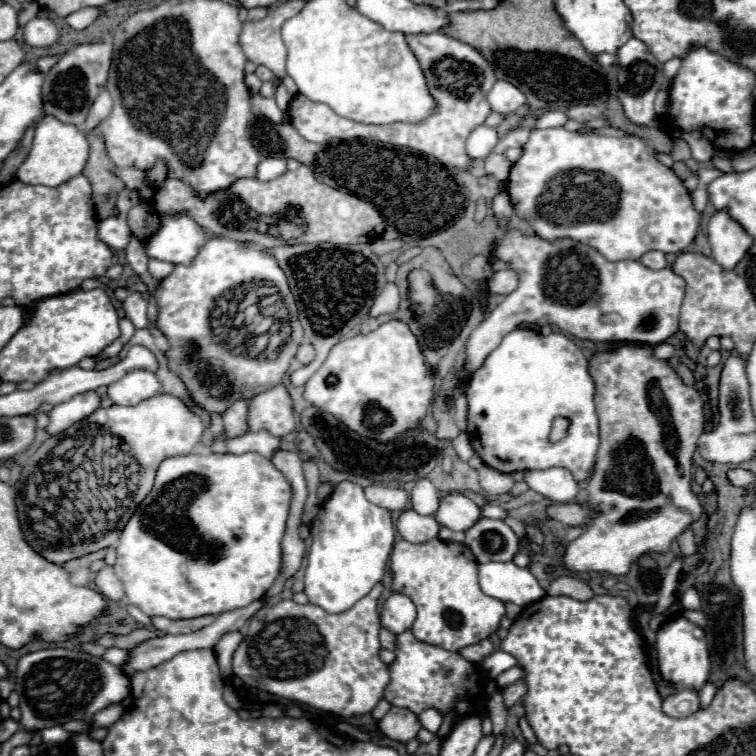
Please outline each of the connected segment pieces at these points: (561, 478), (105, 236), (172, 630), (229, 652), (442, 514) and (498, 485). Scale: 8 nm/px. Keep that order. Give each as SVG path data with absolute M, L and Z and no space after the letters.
M548 468L544 472L526 472L524 480L530 486L530 490L534 490L558 504L572 502L578 494L578 484L576 484L576 480L572 480L572 474L566 468Z
M118 202L116 206L120 210L118 218L106 218L98 222L98 240L102 240L112 250L122 250L132 238L132 232L126 222L126 212L132 208L132 202Z
M200 616L200 618L192 618L192 620L170 620L170 618L152 618L152 626L166 632L166 634L190 634L196 632L208 624L212 624L212 620L216 620L216 616Z
M228 632L216 644L216 658L218 658L218 664L220 664L222 678L230 678L232 676L232 656L234 656L240 640L242 640L240 632Z
M448 494L446 498L440 500L440 508L434 514L434 518L450 530L466 532L482 518L482 510L464 494Z
M482 466L478 468L478 478L480 478L480 486L484 492L492 494L492 496L498 496L498 494L506 494L510 492L514 480L510 474L502 474L502 472L496 472L488 466Z

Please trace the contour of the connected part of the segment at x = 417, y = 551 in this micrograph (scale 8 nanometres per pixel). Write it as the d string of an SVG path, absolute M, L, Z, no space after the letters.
M438 538L424 544L398 540L390 562L392 592L408 596L416 606L418 614L410 628L416 640L458 652L460 648L476 644L498 630L506 612L504 604L480 590L478 562L472 552L468 552L468 546Z

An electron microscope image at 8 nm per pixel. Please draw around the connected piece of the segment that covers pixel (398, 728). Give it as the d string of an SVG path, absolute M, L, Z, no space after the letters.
M396 706L390 708L390 712L378 722L378 726L388 738L398 740L398 742L412 740L418 734L418 730L422 728L414 712L406 708L396 708Z

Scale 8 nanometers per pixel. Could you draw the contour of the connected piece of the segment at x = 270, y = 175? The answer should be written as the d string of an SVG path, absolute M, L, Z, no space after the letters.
M266 158L266 160L262 160L258 164L256 178L268 182L268 180L274 180L276 176L280 176L284 172L286 172L286 162L284 160L280 160L280 158Z

